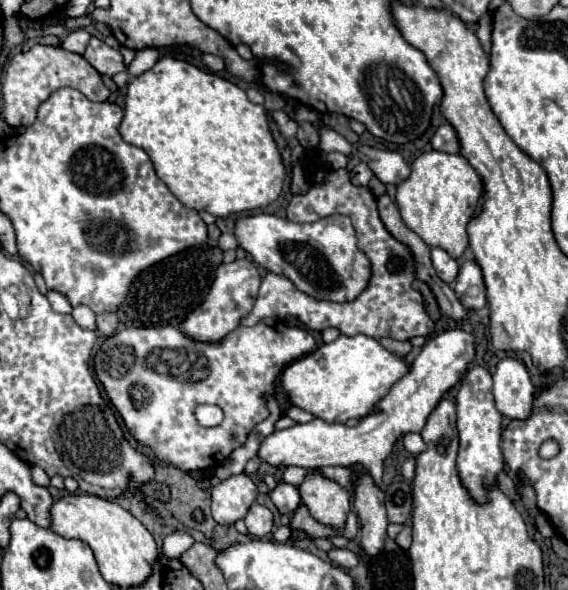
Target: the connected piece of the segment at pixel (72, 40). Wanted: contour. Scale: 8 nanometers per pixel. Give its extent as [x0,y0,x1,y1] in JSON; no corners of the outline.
[63,29,91,55]

